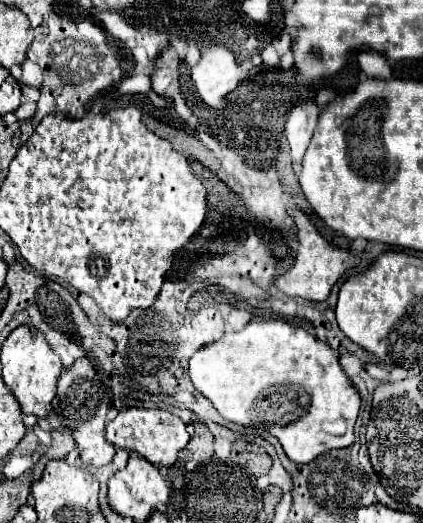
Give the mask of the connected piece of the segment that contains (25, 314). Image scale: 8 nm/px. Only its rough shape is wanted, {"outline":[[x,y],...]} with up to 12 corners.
{"outline":[[43,285],[17,313],[17,325],[39,327],[83,343],[83,333],[63,297]]}

